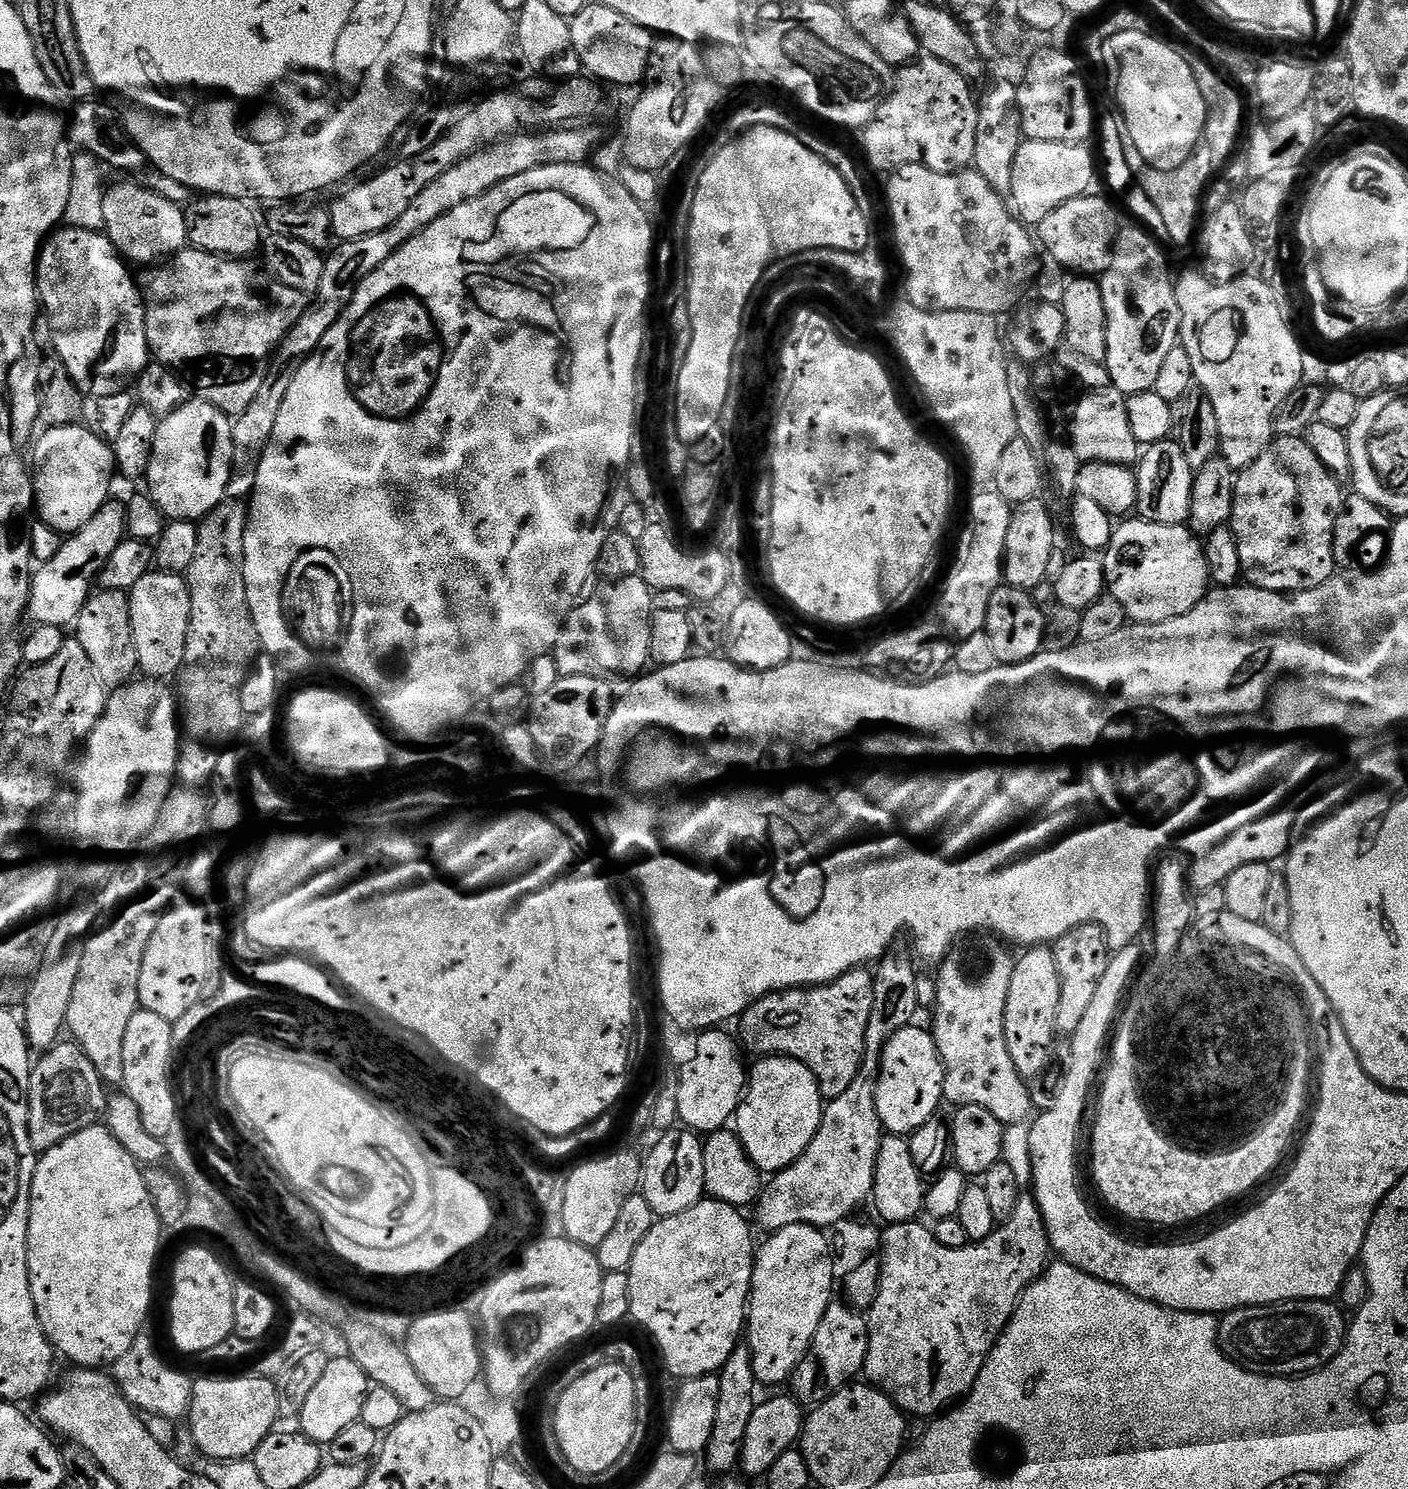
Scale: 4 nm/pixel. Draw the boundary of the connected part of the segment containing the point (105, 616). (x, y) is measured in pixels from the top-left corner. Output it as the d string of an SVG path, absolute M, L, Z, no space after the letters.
M96 590L82 606L74 625L74 639L82 642L90 662L104 683L105 689L123 688L137 675L138 665L134 650L134 634L130 626L130 602L128 592L118 590Z

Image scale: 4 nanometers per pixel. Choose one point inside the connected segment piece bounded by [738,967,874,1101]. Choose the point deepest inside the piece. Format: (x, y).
(824, 1027)

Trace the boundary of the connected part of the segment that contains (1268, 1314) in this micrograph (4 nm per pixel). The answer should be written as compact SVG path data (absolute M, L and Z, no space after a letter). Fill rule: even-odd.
M1289 1300L1286 1304L1274 1304L1262 1308L1235 1308L1233 1312L1227 1313L1227 1315L1219 1321L1218 1339L1220 1341L1220 1348L1229 1360L1233 1360L1238 1367L1244 1368L1248 1372L1254 1373L1256 1376L1287 1376L1289 1378L1303 1376L1307 1373L1316 1371L1318 1368L1324 1367L1324 1365L1333 1360L1342 1350L1344 1337L1346 1335L1346 1316L1344 1320L1343 1315L1345 1316L1345 1313L1341 1311L1335 1303L1327 1300Z

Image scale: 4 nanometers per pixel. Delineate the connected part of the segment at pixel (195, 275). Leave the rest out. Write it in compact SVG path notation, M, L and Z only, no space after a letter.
M191 246L145 272L148 273L144 276L144 284L142 280L142 295L151 359L179 372L191 387L192 384L196 387L195 395L199 399L210 402L230 418L240 416L242 410L254 402L276 347L294 322L302 318L310 303L309 297L290 286L282 286L282 282L275 280L255 259L219 256Z

